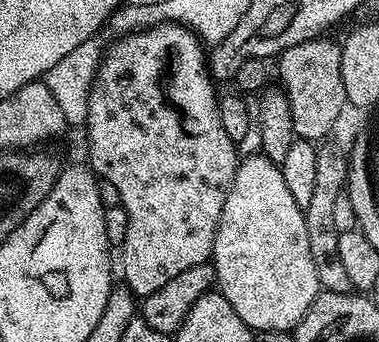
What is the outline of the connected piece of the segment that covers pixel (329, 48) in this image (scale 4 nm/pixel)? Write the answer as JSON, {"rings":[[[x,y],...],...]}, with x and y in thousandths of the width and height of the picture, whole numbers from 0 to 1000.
{"rings":[[[844,108],[839,114],[818,114],[815,120],[794,120],[794,132],[773,132],[763,143],[752,143],[731,167],[731,184],[736,184],[736,202],[731,190],[731,231],[736,225],[741,260],[757,275],[757,292],[763,295],[763,319],[773,330],[773,377],[781,398],[792,409],[839,412],[836,406],[852,406],[873,380],[884,371],[884,357],[905,336],[905,313],[918,310],[916,275],[910,272],[910,237],[900,237],[900,155],[905,152],[902,135],[892,123],[881,126],[879,117],[863,114],[873,108]]]}

